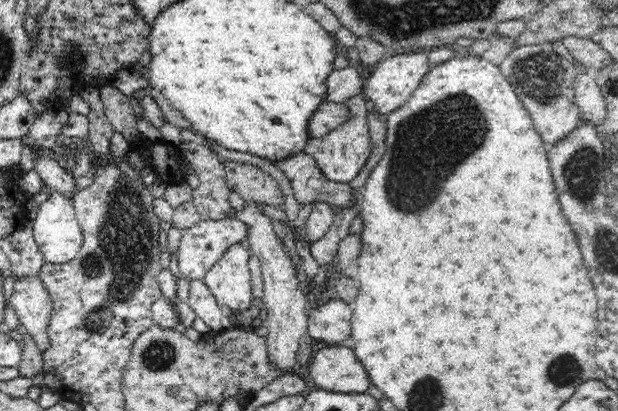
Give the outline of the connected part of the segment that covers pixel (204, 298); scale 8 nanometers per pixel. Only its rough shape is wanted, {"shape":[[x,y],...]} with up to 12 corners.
{"shape":[[189,281],[187,303],[212,334],[228,330],[229,315],[204,281]]}

